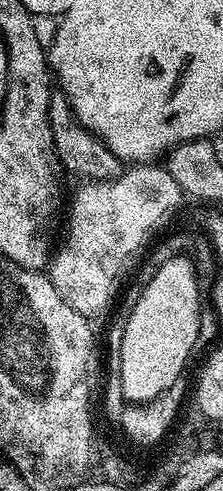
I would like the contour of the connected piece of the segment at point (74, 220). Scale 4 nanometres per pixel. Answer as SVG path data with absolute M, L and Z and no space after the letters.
M129 165L119 177L85 181L80 186L69 207L65 240L54 250L47 274L75 313L94 317L114 306L126 286L125 278L136 269L149 242L180 209L183 192L161 165Z

